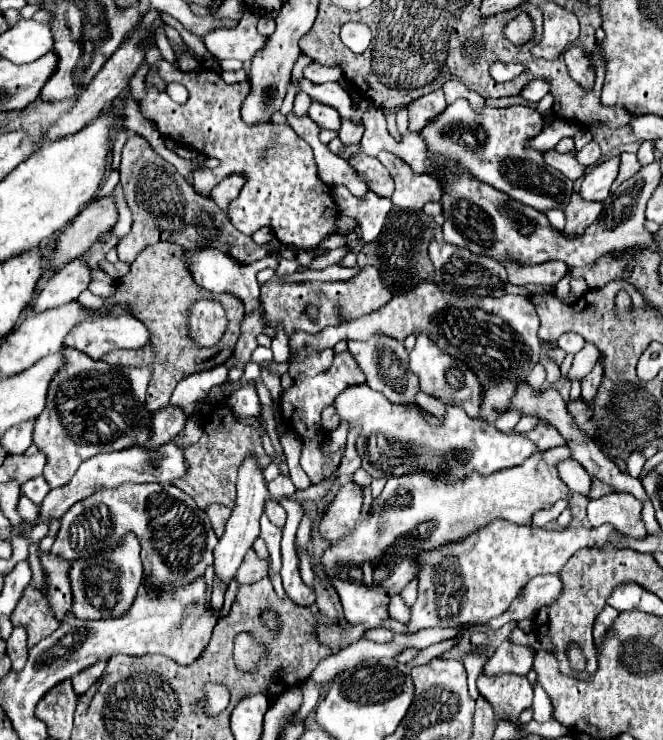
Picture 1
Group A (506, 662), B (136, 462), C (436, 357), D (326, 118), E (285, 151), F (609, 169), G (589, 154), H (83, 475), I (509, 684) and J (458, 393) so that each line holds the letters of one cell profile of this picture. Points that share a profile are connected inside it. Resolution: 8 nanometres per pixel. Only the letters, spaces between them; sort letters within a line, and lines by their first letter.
A
B H
C J
D
E
F
G
I

